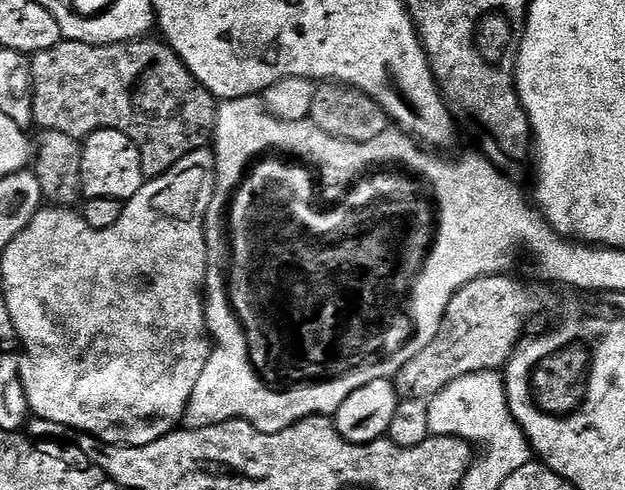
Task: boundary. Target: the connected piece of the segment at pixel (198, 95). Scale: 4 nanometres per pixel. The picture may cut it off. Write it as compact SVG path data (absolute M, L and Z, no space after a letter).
M145 36L143 38L135 38L133 42L115 42L114 44L106 44L105 46L95 46L94 44L82 44L81 42L62 40L54 48L46 48L46 52L35 55L35 57L32 58L35 125L37 127L40 126L39 129L41 131L57 130L77 140L86 139L99 130L117 130L118 132L122 132L126 136L130 136L130 140L134 140L134 144L142 156L144 177L148 180L162 176L167 170L174 168L174 164L178 164L178 160L182 160L190 152L205 149L205 147L209 145L210 139L213 137L216 129L216 108L218 100L191 74L191 72L189 72L186 68L186 64L168 47L167 42L163 40L157 40L157 42L155 42L154 39L155 37Z

